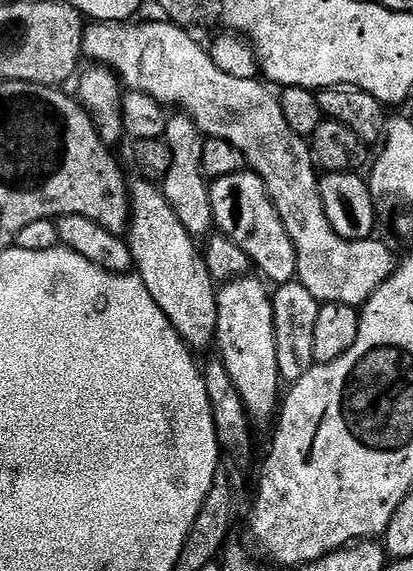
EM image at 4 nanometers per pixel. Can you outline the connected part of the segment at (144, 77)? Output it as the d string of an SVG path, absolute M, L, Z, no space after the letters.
M169 21L161 22L146 23L143 27L130 27L134 25L126 23L91 22L82 32L82 54L87 60L91 59L91 64L112 69L129 90L148 93L148 97L163 105L175 103L178 106L175 108L181 109L203 136L223 139L228 141L228 145L236 145L245 166L266 182L270 200L280 213L280 221L284 221L284 229L288 229L288 237L298 258L297 282L302 283L304 289L308 289L308 293L318 299L319 304L343 303L355 309L361 308L362 304L370 300L375 289L394 272L396 258L393 253L378 237L351 241L340 237L336 229L332 229L324 213L322 194L318 191L320 175L310 156L310 144L290 128L288 121L284 121L279 96L275 92L273 95L265 82L258 79L240 81L240 77L228 77L228 73L220 73L209 50L205 46L201 47L190 36L191 32L187 28Z

